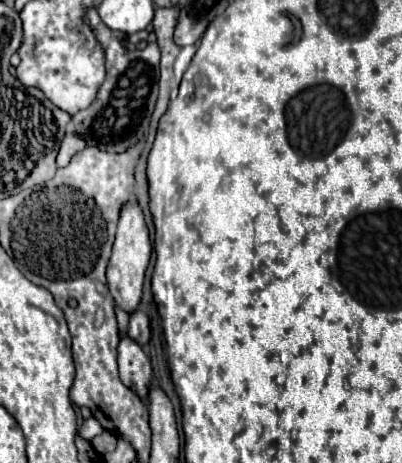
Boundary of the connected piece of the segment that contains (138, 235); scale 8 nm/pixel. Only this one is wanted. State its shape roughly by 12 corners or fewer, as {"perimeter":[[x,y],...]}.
{"perimeter":[[137,201],[119,213],[107,267],[115,303],[141,301],[151,239]]}

